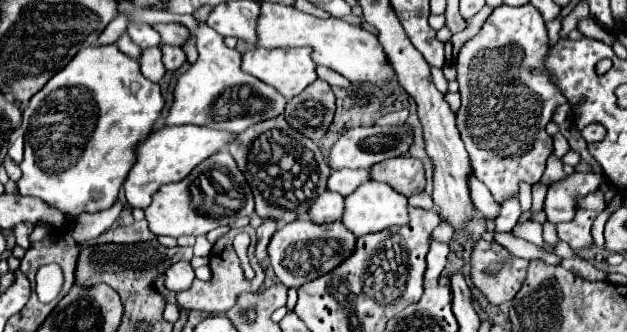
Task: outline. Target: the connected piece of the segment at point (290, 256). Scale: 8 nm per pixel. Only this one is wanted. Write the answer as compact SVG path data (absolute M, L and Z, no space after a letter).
M292 221L286 223L282 229L278 229L272 235L272 241L268 245L268 255L272 261L272 269L276 277L286 285L286 287L300 287L318 275L324 275L326 271L332 271L350 251L354 251L356 237L342 227L340 221L328 223L328 225L316 225L308 221Z

